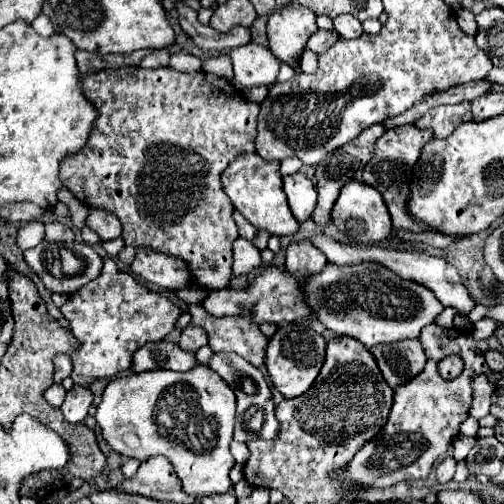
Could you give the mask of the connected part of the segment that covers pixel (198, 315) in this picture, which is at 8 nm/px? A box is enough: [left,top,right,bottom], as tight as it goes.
[188,304,268,366]

